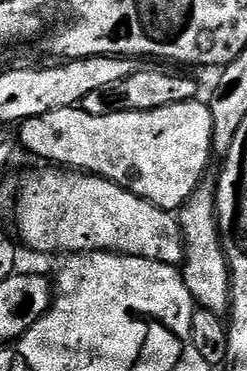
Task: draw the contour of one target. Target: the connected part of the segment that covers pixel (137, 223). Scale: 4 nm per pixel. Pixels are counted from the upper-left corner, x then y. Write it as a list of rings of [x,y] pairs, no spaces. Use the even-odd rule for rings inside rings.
[[[42,168],[46,170],[38,170],[35,174],[30,174],[22,182],[22,196],[16,202],[16,220],[18,216],[18,234],[22,237],[22,242],[30,250],[35,250],[38,254],[62,254],[61,256],[73,256],[75,254],[88,254],[91,252],[109,252],[112,254],[127,254],[128,256],[136,256],[137,258],[154,258],[157,262],[166,262],[170,266],[178,266],[184,258],[184,247],[182,244],[182,230],[178,227],[178,219],[171,211],[161,210],[159,206],[152,205],[146,199],[133,195],[132,192],[126,191],[122,187],[118,187],[109,180],[100,178],[96,174],[88,174],[85,172],[75,172],[70,168]]]

